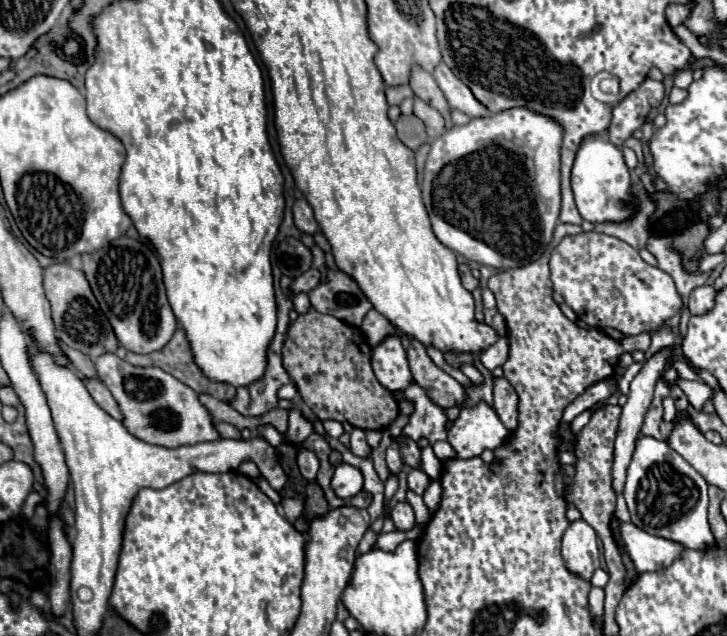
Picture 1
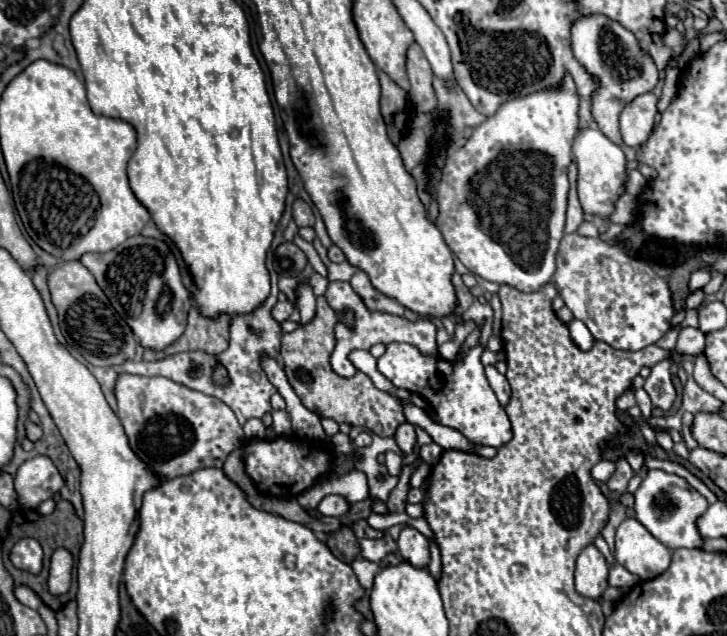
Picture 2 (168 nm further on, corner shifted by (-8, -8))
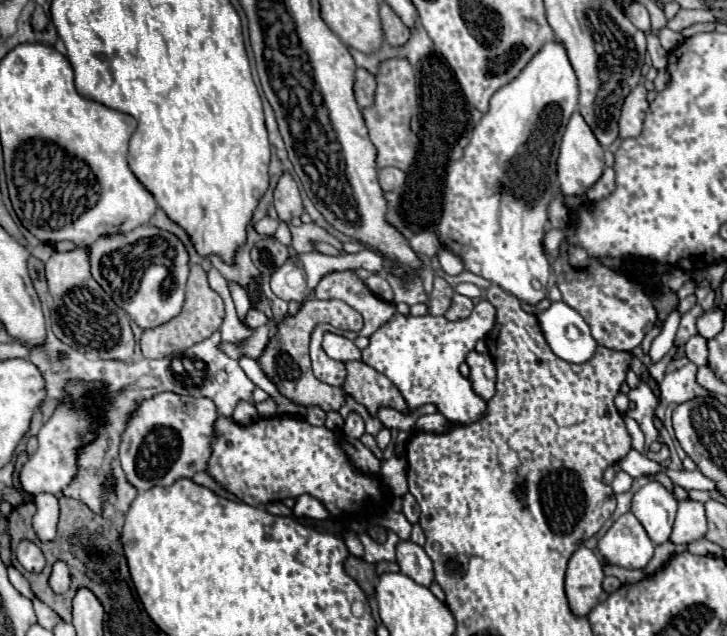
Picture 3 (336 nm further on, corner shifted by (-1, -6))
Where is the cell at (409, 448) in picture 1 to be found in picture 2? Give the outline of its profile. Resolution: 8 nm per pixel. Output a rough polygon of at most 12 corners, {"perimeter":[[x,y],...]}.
{"perimeter":[[400,424],[394,440],[404,454],[416,446],[414,426]]}

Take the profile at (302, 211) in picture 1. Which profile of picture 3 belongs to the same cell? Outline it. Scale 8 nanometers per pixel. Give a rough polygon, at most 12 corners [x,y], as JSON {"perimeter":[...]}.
{"perimeter":[[281,174],[273,198],[279,220],[301,216],[299,186]]}

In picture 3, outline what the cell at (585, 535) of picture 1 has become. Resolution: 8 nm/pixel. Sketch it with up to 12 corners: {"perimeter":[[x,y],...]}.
{"perimeter":[[579,546],[569,558],[565,594],[587,616],[603,592],[603,566]]}

